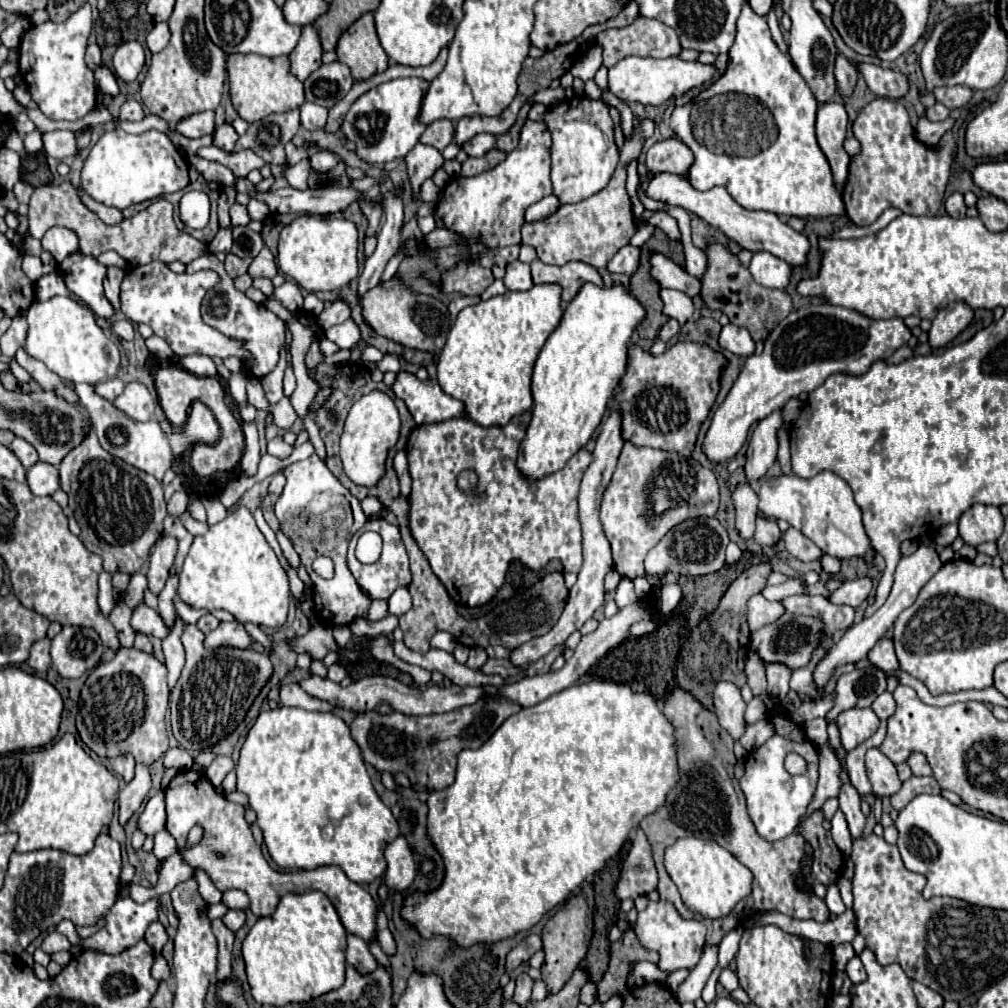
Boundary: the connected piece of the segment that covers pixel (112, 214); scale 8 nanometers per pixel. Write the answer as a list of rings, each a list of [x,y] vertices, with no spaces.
[[[78,187],[78,195],[80,195],[80,201],[82,201],[92,213],[96,213],[106,225],[118,225],[118,223],[124,219],[120,209],[114,209],[114,207],[102,205],[102,203],[96,203],[96,201],[90,199],[90,197],[84,193],[84,189],[80,189],[80,187]]]

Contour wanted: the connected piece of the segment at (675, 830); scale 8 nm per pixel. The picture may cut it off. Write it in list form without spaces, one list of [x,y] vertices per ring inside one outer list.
[[[674,687],[664,697],[664,715],[672,721],[676,727],[676,745],[678,745],[678,767],[680,767],[680,783],[670,791],[666,805],[660,807],[656,813],[648,815],[640,827],[644,829],[652,851],[656,869],[660,875],[658,893],[662,899],[668,899],[674,903],[676,909],[684,909],[684,903],[680,901],[678,889],[670,875],[664,869],[664,851],[680,837],[702,837],[708,839],[708,835],[720,843],[724,849],[728,849],[740,863],[744,863],[754,873],[754,885],[752,893],[744,897],[734,909],[732,915],[724,919],[710,921],[706,919],[708,935],[706,945],[718,945],[726,931],[738,927],[746,921],[748,913],[772,909],[780,911],[784,915],[796,917],[796,919],[814,919],[814,921],[828,921],[830,911],[822,899],[816,895],[802,891],[794,883],[794,875],[800,867],[800,859],[806,851],[806,841],[800,833],[792,833],[780,841],[766,841],[762,839],[756,829],[752,827],[752,821],[748,819],[744,795],[738,787],[738,781],[734,777],[734,765],[736,757],[732,751],[734,739],[724,731],[712,711],[708,711],[690,691],[682,687]]]

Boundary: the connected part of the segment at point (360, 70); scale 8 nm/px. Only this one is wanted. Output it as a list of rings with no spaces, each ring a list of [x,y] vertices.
[[[366,13],[354,21],[338,39],[336,45],[338,61],[348,65],[354,79],[368,79],[388,67],[388,55],[380,47],[374,15]]]

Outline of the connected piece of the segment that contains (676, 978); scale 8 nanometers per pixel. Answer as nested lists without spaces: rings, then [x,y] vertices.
[[[679,969],[672,972],[666,981],[667,986],[672,992],[676,992],[678,987],[686,980],[689,975],[689,970],[687,969]]]

